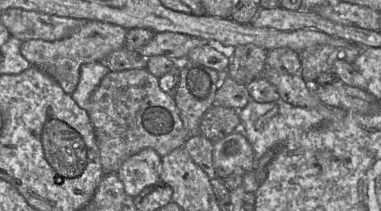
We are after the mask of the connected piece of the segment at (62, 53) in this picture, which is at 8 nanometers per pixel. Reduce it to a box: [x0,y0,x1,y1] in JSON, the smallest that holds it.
[20,20,127,95]

